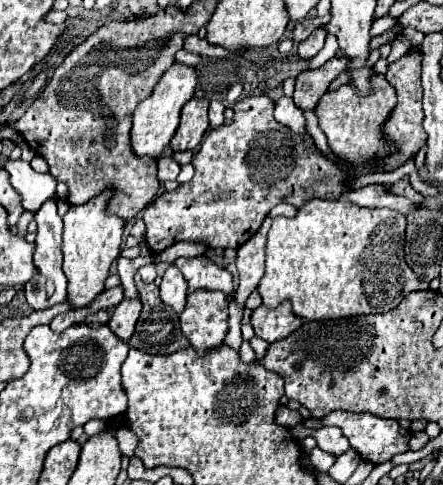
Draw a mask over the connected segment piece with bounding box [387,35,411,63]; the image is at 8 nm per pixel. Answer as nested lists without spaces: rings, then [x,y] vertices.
[[[403,35],[398,36],[392,42],[392,51],[390,52],[390,55],[387,58],[388,63],[393,63],[394,61],[401,58],[410,50],[410,48],[410,42]]]

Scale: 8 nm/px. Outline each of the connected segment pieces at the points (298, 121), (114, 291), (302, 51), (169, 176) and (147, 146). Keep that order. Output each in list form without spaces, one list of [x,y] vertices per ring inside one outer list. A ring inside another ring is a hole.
[[[282,96],[282,98],[276,102],[274,118],[280,120],[282,126],[294,128],[294,132],[300,132],[300,136],[306,132],[306,118],[304,118],[302,110],[296,108],[296,104],[292,102],[292,98]]]
[[[116,286],[116,288],[110,288],[110,290],[104,290],[92,304],[90,304],[90,314],[102,310],[102,308],[114,308],[118,302],[122,300],[122,286]]]
[[[316,28],[304,42],[300,42],[298,46],[298,56],[302,60],[312,60],[324,46],[324,38],[326,38],[326,30]]]
[[[158,158],[158,180],[166,182],[166,180],[176,180],[180,172],[180,164],[174,158]]]
[[[172,64],[164,74],[160,84],[154,88],[154,92],[142,100],[138,104],[138,108],[134,110],[134,118],[132,118],[132,132],[130,132],[130,144],[132,144],[132,152],[136,156],[150,156],[150,158],[158,158],[162,154],[162,150],[168,146],[168,142],[172,140],[176,128],[178,128],[178,118],[180,118],[180,108],[194,96],[194,88],[196,88],[196,72],[192,66],[184,66],[184,64]]]

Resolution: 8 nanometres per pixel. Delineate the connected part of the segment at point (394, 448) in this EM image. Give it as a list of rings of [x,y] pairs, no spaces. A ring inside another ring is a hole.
[[[332,412],[322,420],[324,426],[338,426],[342,428],[344,436],[350,440],[350,446],[364,458],[368,458],[372,464],[382,464],[392,460],[396,454],[408,452],[408,440],[410,434],[404,430],[396,420],[382,420],[372,414],[352,414],[352,412]]]

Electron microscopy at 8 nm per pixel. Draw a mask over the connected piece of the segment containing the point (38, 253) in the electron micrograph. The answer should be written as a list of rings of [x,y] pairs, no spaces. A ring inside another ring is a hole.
[[[46,200],[42,208],[36,212],[34,220],[38,222],[38,236],[36,236],[36,250],[34,250],[34,266],[38,270],[32,280],[26,282],[24,294],[32,310],[44,310],[54,304],[66,302],[66,276],[62,272],[62,218],[56,214],[56,202]]]

